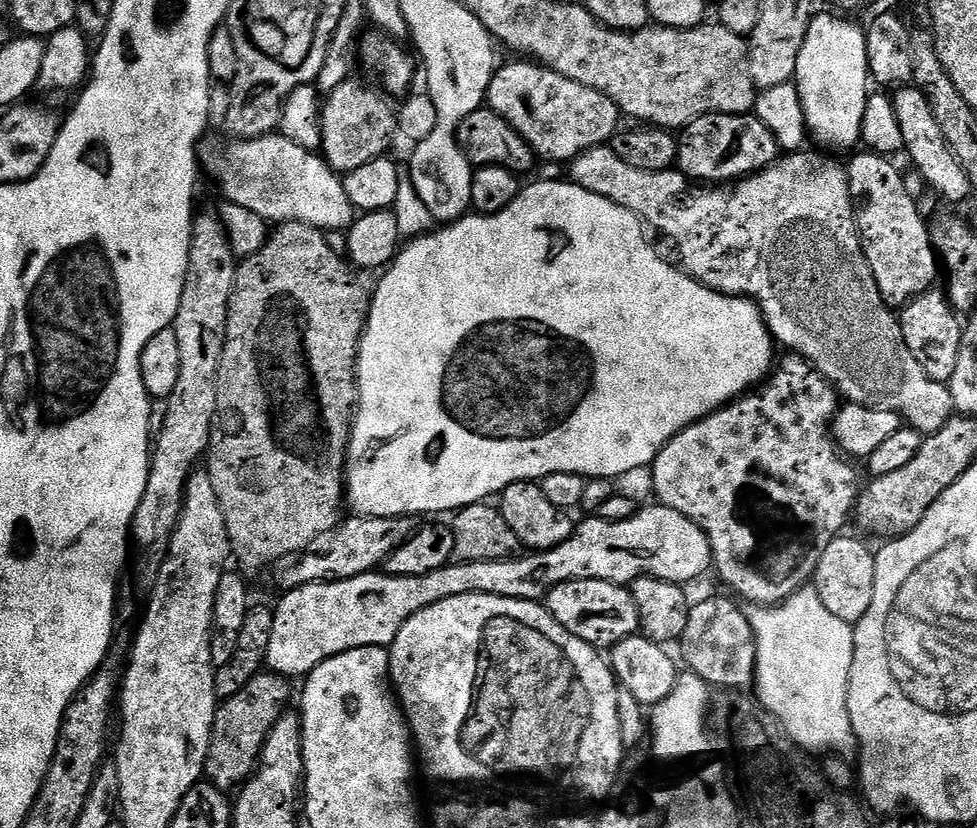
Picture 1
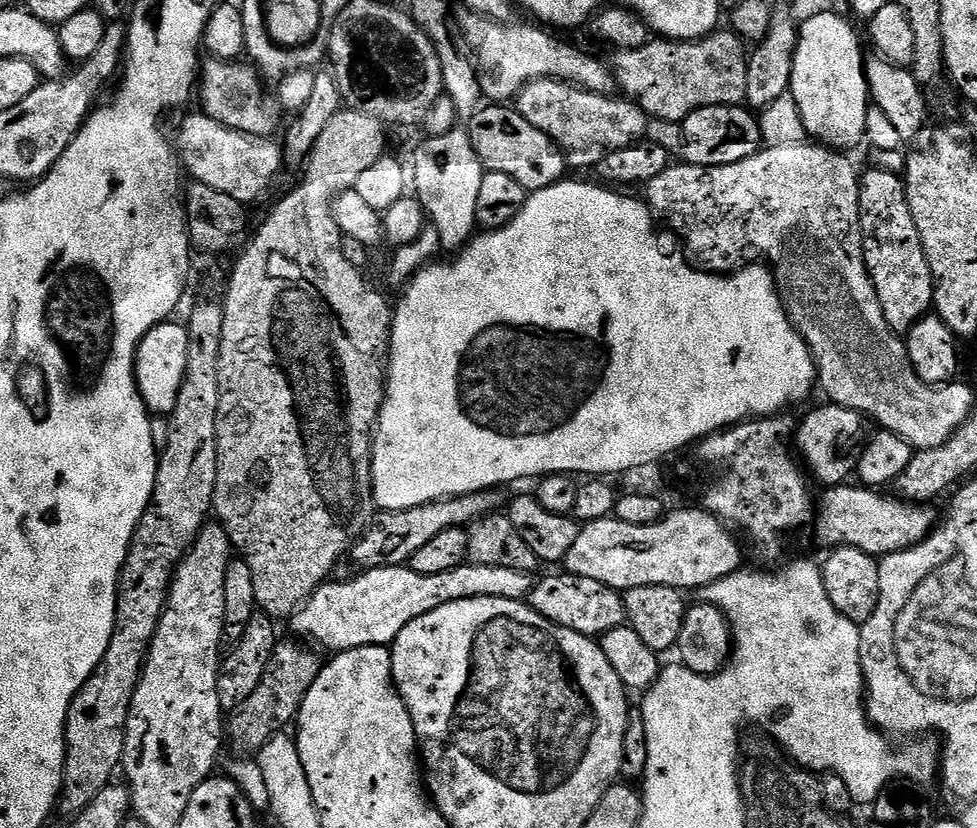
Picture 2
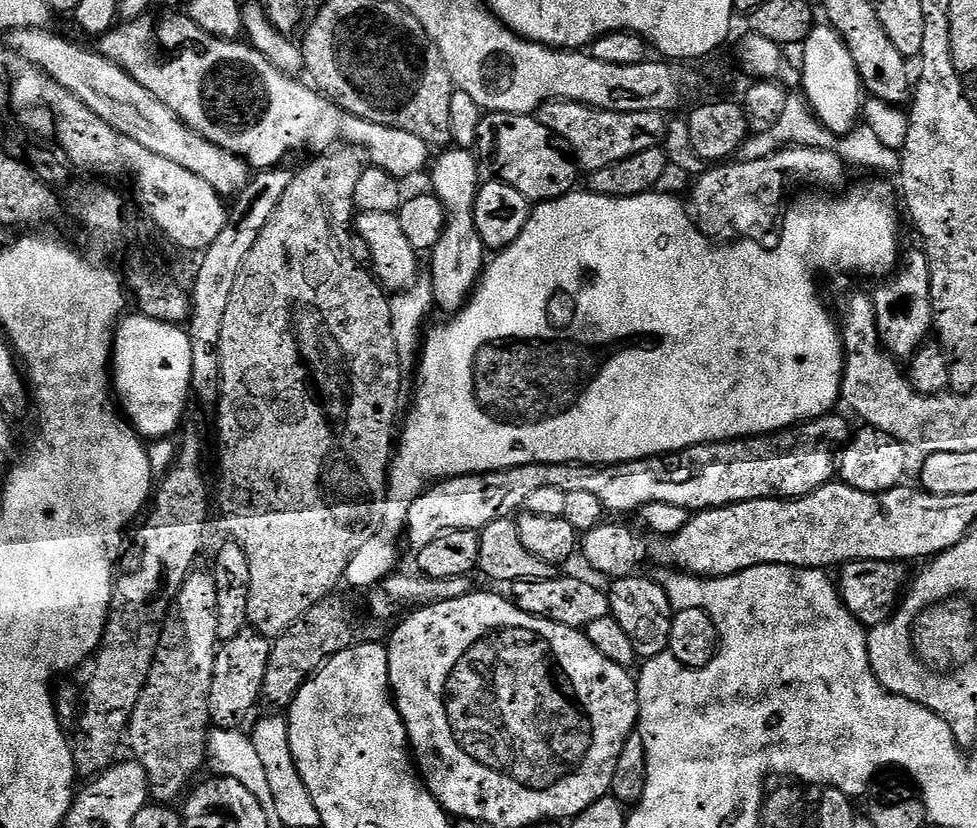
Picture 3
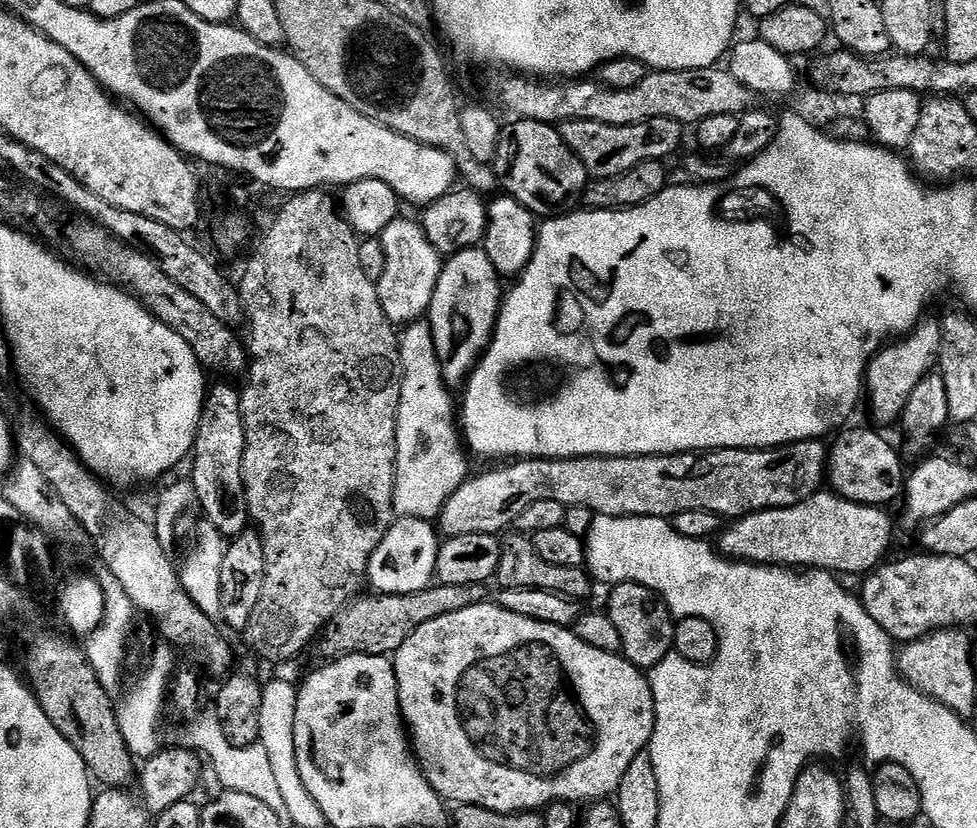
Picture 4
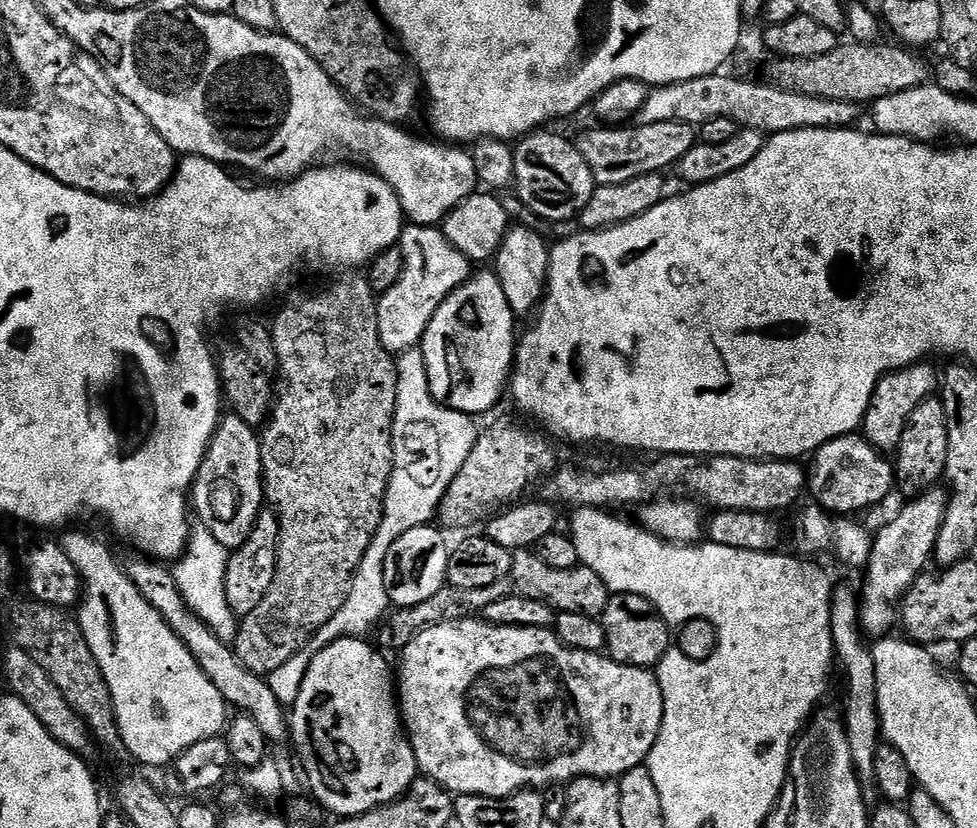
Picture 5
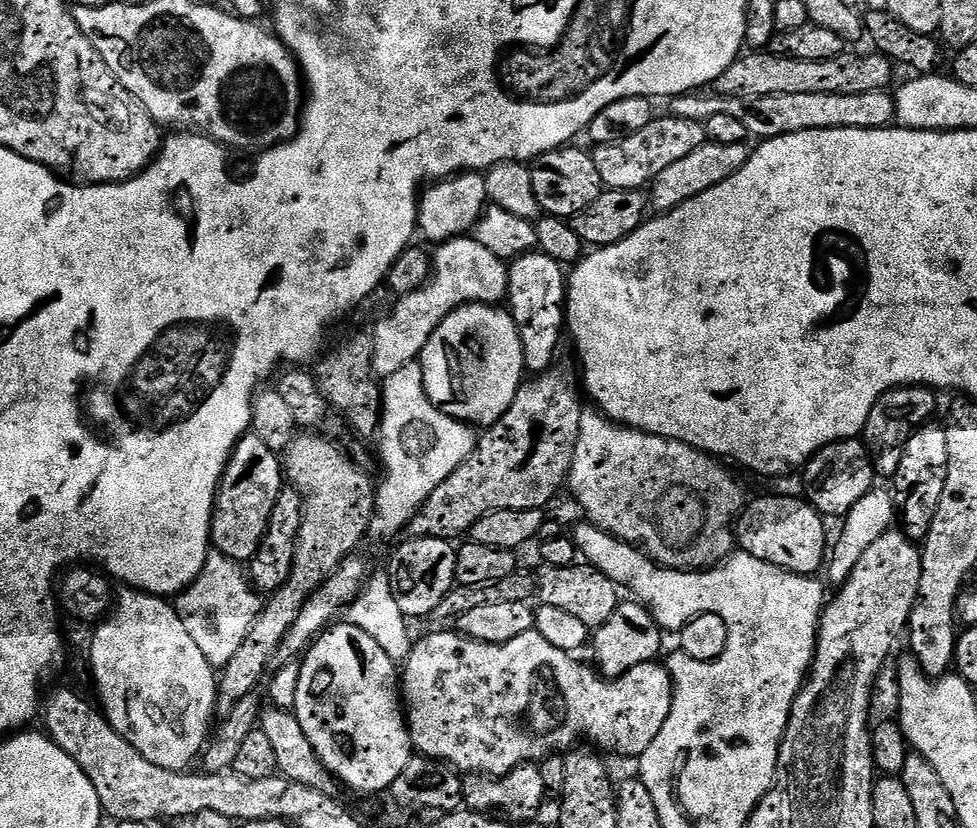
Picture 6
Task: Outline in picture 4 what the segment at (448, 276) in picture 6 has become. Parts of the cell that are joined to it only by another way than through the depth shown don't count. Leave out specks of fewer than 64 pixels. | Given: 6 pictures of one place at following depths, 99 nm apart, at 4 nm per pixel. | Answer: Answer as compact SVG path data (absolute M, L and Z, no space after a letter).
M397 218L386 226L386 230L378 237L382 250L386 250L386 274L376 281L378 298L382 302L382 310L386 310L386 318L394 326L407 326L419 320L427 313L430 302L434 298L434 286L438 286L442 257L440 251L426 238L423 227L412 220Z

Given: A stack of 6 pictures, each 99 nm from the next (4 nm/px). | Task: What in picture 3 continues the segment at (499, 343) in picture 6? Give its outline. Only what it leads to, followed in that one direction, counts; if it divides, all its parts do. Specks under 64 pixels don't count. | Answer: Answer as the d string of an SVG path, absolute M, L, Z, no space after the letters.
M444 150L439 154L441 156L437 160L435 157L430 168L431 191L442 202L449 217L442 238L433 246L430 253L430 279L434 286L436 308L448 312L447 314L455 314L464 308L472 293L476 291L486 267L486 249L476 229L472 213L472 208L476 204L476 189L482 183L482 175L480 176L480 168L476 165L477 157L471 151Z

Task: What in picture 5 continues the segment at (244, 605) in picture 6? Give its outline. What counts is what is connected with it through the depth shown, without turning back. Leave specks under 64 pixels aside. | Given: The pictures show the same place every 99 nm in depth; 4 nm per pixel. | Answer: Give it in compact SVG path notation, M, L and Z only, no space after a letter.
M196 520L191 523L184 555L173 567L173 576L183 600L196 616L202 618L214 630L220 640L228 643L235 639L239 628L238 617L230 610L225 592L226 566L230 556L231 551L206 529L204 523Z

